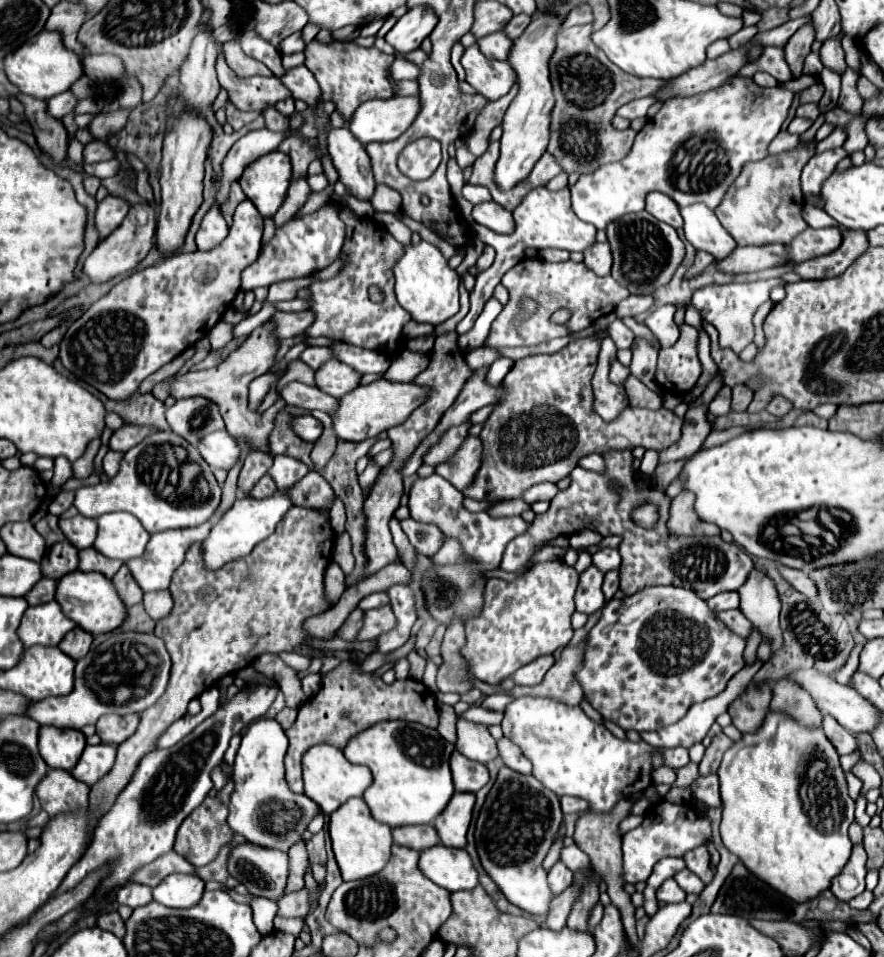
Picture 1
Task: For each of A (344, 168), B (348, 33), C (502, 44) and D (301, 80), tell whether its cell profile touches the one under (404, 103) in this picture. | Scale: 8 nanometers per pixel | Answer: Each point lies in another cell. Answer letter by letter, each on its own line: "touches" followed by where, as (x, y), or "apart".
A: touches (355, 137)
B: apart
C: apart
D: apart

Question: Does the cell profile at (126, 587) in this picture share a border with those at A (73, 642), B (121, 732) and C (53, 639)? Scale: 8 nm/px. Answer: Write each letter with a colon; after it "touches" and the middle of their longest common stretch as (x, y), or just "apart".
A: apart
B: apart
C: apart

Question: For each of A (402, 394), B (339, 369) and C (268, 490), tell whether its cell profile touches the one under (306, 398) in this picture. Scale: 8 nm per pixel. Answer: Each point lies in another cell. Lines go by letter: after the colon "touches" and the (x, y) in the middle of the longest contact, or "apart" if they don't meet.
A: touches (337, 408)
B: touches (327, 392)
C: apart

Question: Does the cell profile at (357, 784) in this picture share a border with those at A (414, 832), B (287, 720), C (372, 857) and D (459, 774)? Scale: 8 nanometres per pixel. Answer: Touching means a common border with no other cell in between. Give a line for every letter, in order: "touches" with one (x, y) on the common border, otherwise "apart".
A: apart
B: apart
C: touches (344, 802)
D: apart

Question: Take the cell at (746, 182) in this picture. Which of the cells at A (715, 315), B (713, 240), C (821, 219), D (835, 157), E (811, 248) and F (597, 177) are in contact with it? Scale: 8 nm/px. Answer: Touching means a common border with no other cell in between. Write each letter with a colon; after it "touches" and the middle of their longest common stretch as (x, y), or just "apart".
A: apart
B: touches (724, 228)
C: touches (804, 217)
D: touches (801, 173)
E: touches (797, 235)
F: touches (737, 176)

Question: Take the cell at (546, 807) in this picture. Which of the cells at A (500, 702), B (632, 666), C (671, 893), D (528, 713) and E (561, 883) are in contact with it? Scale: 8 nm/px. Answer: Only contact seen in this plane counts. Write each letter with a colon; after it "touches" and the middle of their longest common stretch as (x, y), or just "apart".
A: apart
B: apart
C: apart
D: touches (545, 786)
E: touches (548, 886)

